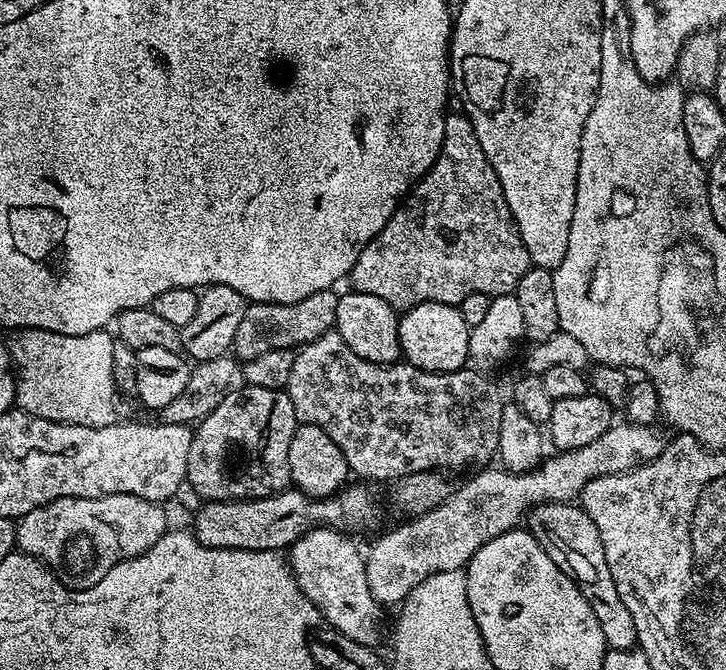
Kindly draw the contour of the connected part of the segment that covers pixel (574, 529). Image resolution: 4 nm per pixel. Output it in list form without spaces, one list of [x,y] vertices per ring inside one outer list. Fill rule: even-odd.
[[[579,503],[570,504],[537,504],[527,513],[526,516],[527,531],[554,558],[554,562],[568,577],[577,584],[586,598],[590,602],[590,610],[594,610],[594,618],[598,618],[598,626],[602,626],[605,645],[609,649],[617,648],[626,650],[627,648],[637,647],[636,627],[634,626],[634,614],[626,610],[626,602],[622,602],[622,594],[618,594],[618,586],[614,586],[614,574],[610,574],[610,565],[606,563],[606,550],[602,550],[602,537],[598,534],[598,526],[586,514]]]

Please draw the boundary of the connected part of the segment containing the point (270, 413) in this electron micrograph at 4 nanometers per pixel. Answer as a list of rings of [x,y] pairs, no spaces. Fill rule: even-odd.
[[[256,385],[241,387],[228,391],[222,402],[218,402],[216,409],[195,425],[190,442],[186,483],[198,493],[201,501],[257,500],[263,496],[273,496],[275,492],[285,491],[292,479],[290,438],[294,438],[298,427],[294,402],[290,402],[287,391],[278,388],[266,389]]]

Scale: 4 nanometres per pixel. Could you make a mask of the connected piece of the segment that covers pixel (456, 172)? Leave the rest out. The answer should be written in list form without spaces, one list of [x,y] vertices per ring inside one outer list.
[[[449,111],[444,117],[444,141],[440,147],[438,158],[428,167],[428,172],[425,176],[420,177],[412,185],[408,195],[404,197],[400,207],[390,218],[390,222],[386,222],[386,226],[382,226],[380,233],[364,247],[362,254],[358,254],[358,262],[354,262],[350,273],[351,287],[355,291],[362,294],[374,294],[397,310],[407,310],[418,306],[422,302],[442,302],[443,304],[455,304],[458,306],[462,302],[462,298],[466,298],[470,294],[486,294],[493,298],[507,296],[515,293],[522,274],[526,274],[526,270],[533,267],[530,254],[522,242],[522,234],[518,230],[516,219],[510,214],[510,206],[506,202],[502,182],[498,182],[498,174],[494,170],[494,166],[490,166],[490,162],[482,150],[482,142],[478,142],[478,134],[474,134],[474,126],[470,122],[470,118],[465,116],[463,111],[455,111]]]

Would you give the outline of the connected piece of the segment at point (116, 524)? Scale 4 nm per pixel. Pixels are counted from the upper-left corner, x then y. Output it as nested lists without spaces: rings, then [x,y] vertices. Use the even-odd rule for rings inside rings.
[[[110,494],[102,498],[58,498],[49,504],[38,506],[19,517],[16,525],[16,548],[29,553],[55,570],[60,579],[70,588],[89,588],[102,578],[118,562],[141,556],[164,532],[169,531],[168,516],[164,513],[163,503],[155,504],[146,498],[138,498],[134,494]]]

